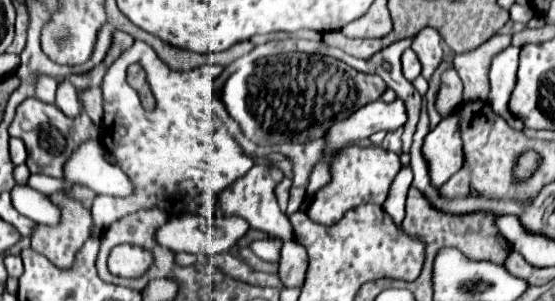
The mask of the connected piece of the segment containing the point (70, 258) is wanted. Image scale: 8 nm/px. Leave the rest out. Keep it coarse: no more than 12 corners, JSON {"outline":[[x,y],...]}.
{"outline":[[67,191],[49,195],[61,221],[35,227],[31,247],[71,269],[91,235],[91,211]]}

